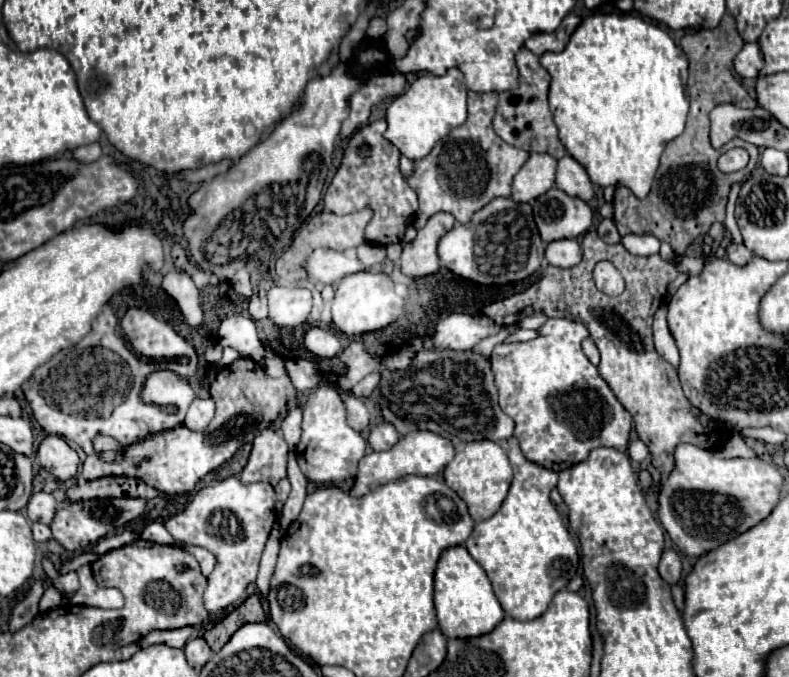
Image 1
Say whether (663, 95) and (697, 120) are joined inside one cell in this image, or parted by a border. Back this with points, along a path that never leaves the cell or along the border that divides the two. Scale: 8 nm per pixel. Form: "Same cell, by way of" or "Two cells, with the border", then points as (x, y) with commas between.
Two cells, with the border (660, 161), (669, 142), (672, 142), (684, 132), (690, 108), (688, 95), (689, 59), (688, 55), (684, 53), (684, 50), (679, 45)

